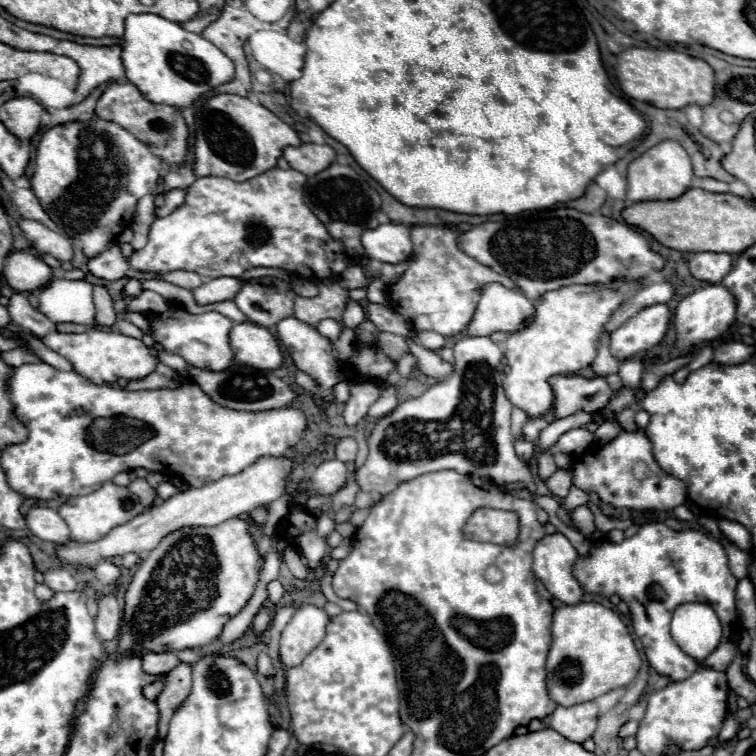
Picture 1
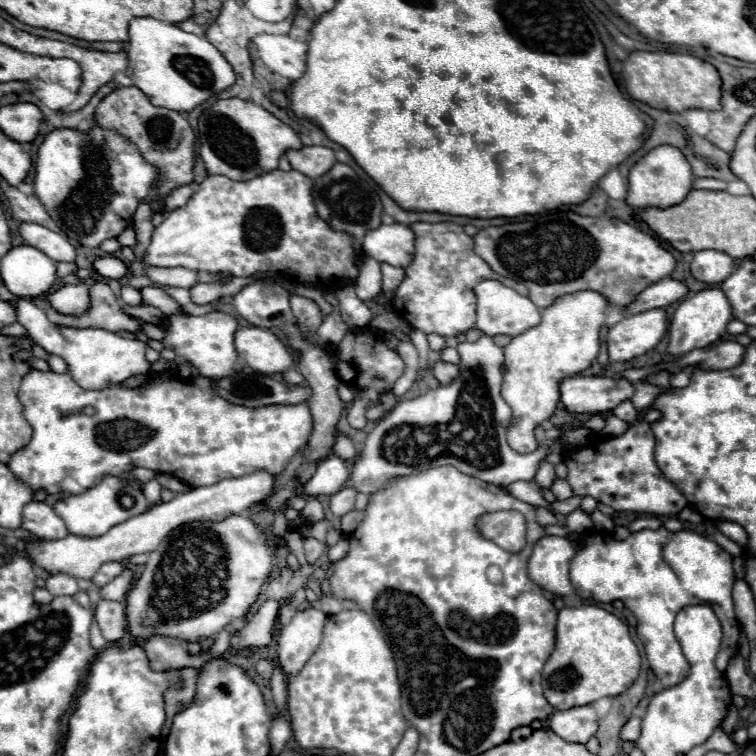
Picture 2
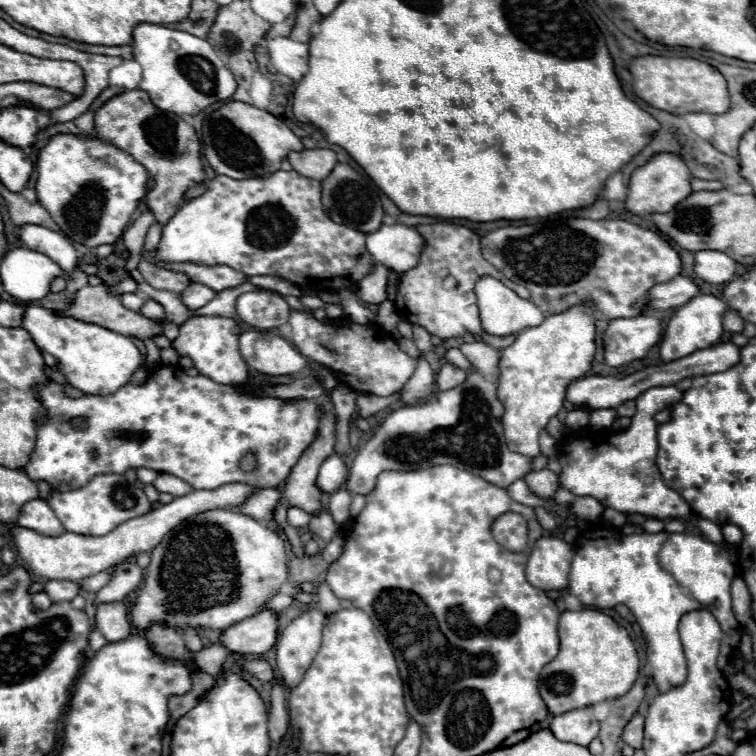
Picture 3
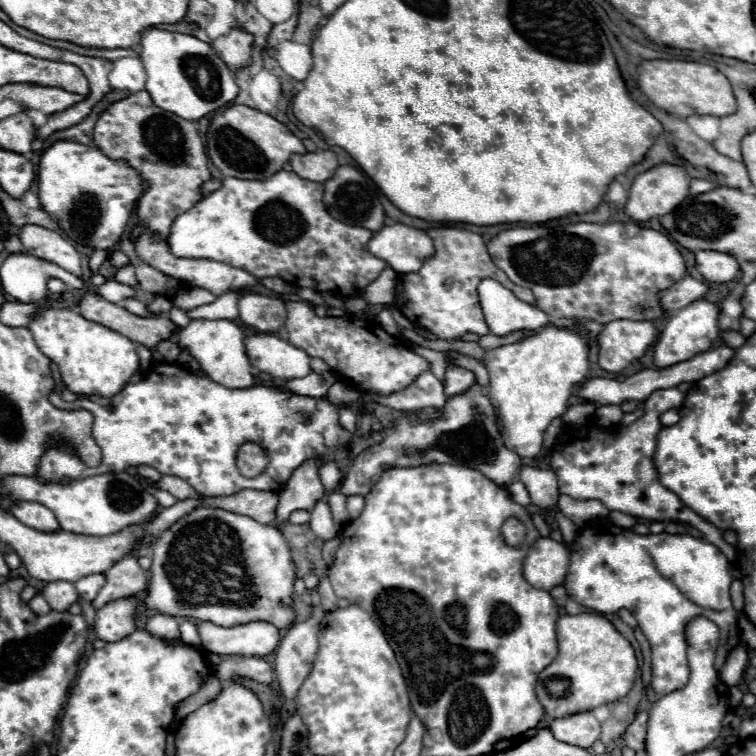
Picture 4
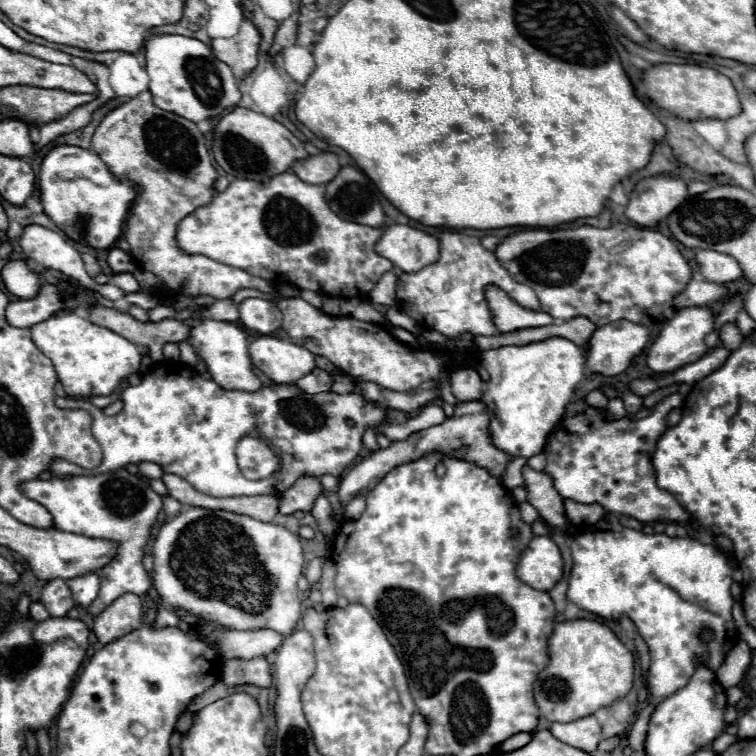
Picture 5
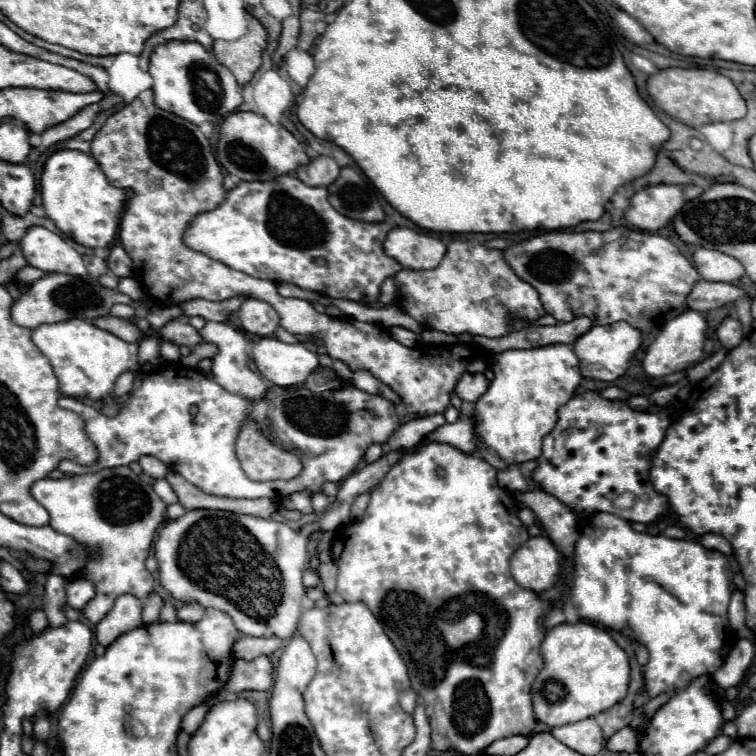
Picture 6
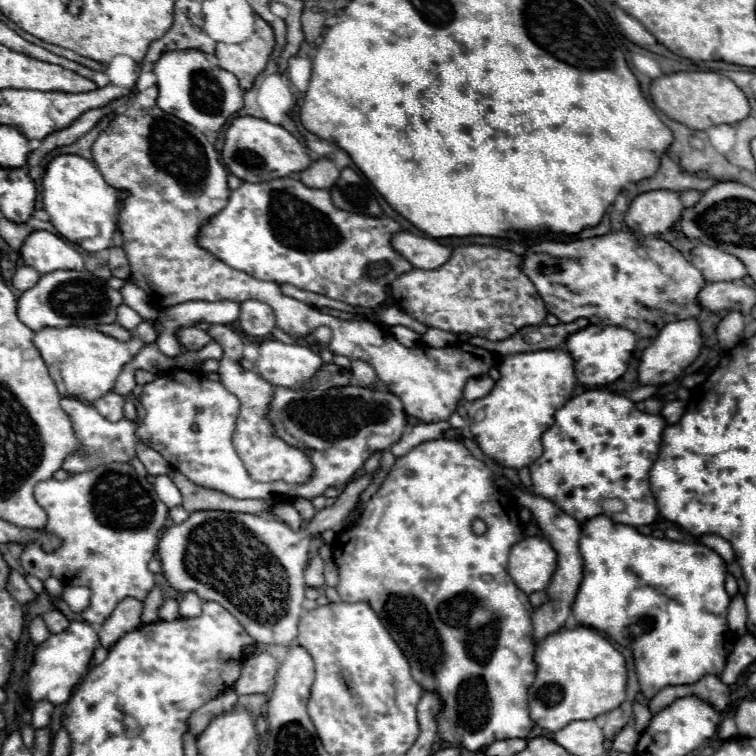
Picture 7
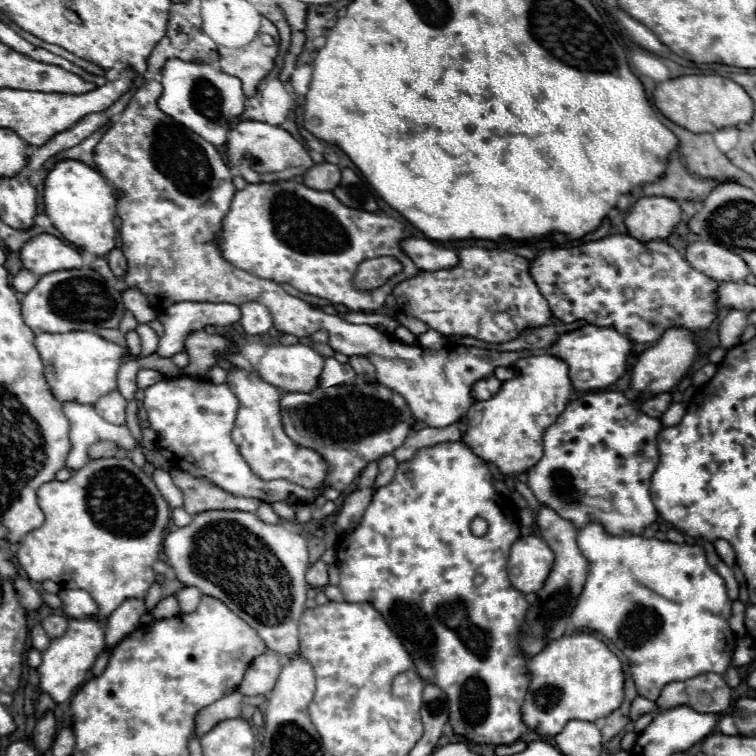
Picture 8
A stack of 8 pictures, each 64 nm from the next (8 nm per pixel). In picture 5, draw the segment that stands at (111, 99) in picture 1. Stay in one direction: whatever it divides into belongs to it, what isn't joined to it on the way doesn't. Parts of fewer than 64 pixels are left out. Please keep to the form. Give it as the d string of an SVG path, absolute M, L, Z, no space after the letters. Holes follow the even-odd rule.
M146 90L112 110L100 122L92 136L92 150L104 160L104 164L108 164L108 170L116 180L128 180L136 186L136 200L132 202L126 220L124 238L130 244L130 254L136 264L158 278L160 292L212 296L214 300L232 298L242 288L254 288L264 294L274 292L268 280L206 256L188 254L176 244L176 228L180 220L196 208L210 204L218 194L218 172L206 148L206 140L194 122L156 108L152 94Z

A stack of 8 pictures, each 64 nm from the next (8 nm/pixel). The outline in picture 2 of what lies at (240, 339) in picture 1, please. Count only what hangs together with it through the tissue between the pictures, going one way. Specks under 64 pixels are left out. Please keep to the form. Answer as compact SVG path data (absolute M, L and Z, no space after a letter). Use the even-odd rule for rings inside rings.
M244 326L236 332L236 352L256 372L282 374L298 364L298 358L270 330Z

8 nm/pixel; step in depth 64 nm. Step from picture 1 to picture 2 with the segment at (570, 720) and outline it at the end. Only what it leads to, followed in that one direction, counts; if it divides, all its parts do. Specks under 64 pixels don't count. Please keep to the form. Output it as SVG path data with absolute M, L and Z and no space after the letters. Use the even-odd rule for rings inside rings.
M592 704L570 708L564 712L554 712L550 718L550 728L566 742L586 744L598 728L598 716Z

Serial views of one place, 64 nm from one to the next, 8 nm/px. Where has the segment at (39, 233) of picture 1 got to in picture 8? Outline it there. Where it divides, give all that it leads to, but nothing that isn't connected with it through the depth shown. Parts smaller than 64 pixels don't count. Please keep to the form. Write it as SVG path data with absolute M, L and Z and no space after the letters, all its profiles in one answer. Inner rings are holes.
M38 234L30 242L26 242L20 250L20 260L22 266L36 276L82 266L80 252L52 234Z

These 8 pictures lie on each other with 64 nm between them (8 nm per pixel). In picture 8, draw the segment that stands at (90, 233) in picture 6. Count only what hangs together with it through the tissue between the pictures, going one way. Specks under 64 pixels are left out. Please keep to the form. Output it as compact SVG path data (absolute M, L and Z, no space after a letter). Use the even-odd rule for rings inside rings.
M76 160L58 162L44 182L44 204L54 228L76 248L94 256L108 256L116 248L116 194L94 168Z

